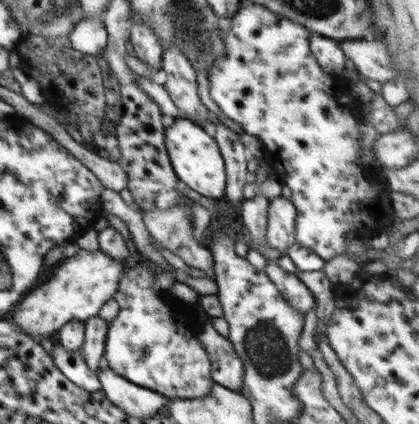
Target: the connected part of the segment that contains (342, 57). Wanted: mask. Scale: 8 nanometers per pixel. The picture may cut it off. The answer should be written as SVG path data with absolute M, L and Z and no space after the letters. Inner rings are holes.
M314 34L308 42L323 72L341 77L347 57L339 41Z

